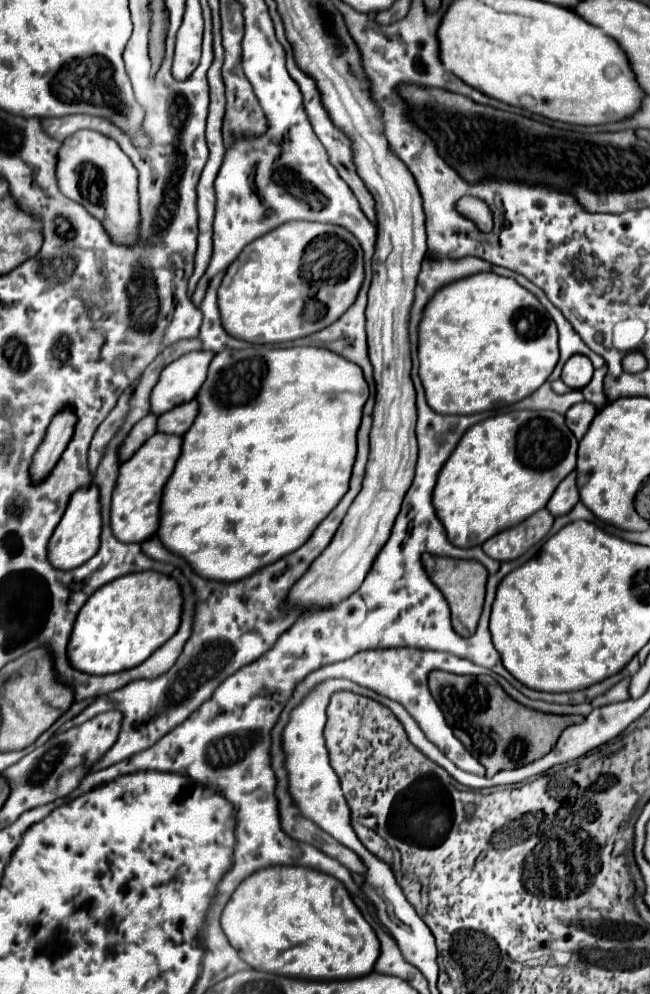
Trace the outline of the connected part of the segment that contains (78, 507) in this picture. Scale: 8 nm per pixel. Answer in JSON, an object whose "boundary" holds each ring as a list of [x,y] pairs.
{"boundary":[[[88,484],[82,490],[72,494],[68,508],[56,526],[50,544],[48,544],[48,558],[52,566],[60,570],[72,570],[90,560],[100,548],[100,532],[102,532],[102,516],[100,516],[100,488],[96,484]]]}

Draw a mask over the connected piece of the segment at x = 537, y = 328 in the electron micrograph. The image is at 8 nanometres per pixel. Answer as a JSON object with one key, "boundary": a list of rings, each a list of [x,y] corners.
{"boundary":[[[494,272],[474,274],[472,278],[464,278],[464,282],[444,286],[444,290],[428,302],[424,322],[420,322],[418,374],[426,390],[428,406],[438,414],[476,414],[496,406],[516,404],[548,380],[558,358],[558,332],[546,308],[518,282],[496,276]]]}

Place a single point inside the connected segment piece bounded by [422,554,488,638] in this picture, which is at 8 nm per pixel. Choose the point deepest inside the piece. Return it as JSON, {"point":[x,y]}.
{"point":[463,581]}

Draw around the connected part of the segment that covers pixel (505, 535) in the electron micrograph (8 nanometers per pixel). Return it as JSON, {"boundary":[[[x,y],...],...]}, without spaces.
{"boundary":[[[544,508],[526,518],[526,522],[520,522],[514,528],[508,528],[508,532],[500,532],[492,536],[488,542],[482,544],[482,550],[498,562],[510,562],[522,556],[530,546],[534,546],[538,540],[542,540],[550,528],[552,528],[554,516]]]}

